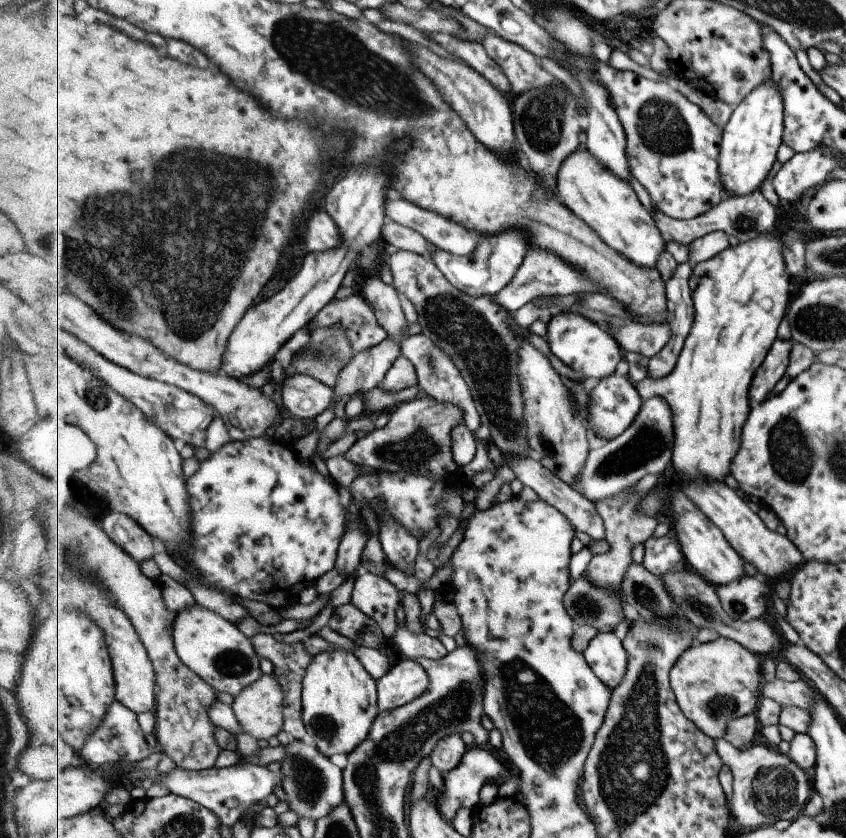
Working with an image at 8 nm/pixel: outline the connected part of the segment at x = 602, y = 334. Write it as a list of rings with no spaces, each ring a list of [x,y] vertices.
[[[577,311],[554,312],[547,324],[545,339],[553,355],[584,377],[606,379],[624,358],[624,350],[609,330]]]

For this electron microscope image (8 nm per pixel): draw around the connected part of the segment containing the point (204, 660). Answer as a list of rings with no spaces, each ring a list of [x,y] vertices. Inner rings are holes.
[[[199,603],[176,614],[174,643],[179,658],[216,691],[236,697],[246,686],[251,686],[263,676],[260,656],[253,641],[235,623]]]

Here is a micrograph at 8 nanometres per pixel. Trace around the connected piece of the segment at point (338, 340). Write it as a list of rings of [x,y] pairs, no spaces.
[[[317,329],[310,334],[309,343],[286,360],[285,375],[311,375],[335,388],[339,373],[354,355],[343,329]]]

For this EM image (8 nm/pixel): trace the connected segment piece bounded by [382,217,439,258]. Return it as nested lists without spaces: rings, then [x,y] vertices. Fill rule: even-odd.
[[[389,217],[386,218],[386,223],[383,225],[382,236],[382,242],[393,244],[398,250],[413,251],[427,258],[431,258],[432,252],[439,249],[420,232],[403,226]]]

